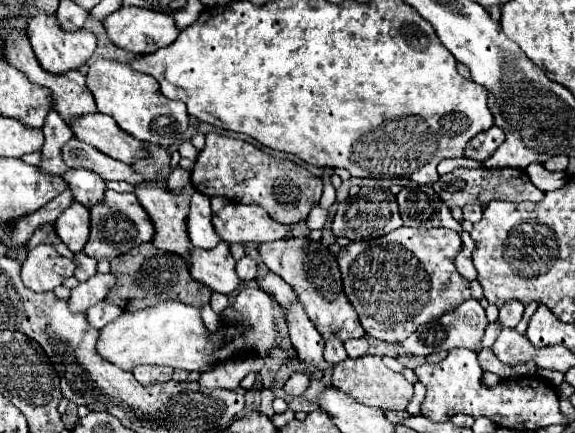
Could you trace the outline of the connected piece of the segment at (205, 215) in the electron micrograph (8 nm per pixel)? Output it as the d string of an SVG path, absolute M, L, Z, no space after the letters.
M194 193L190 201L190 211L186 219L186 229L188 237L196 247L202 249L212 249L214 245L220 243L220 237L214 233L214 227L210 223L212 219L212 209L210 209L210 197L202 193Z

